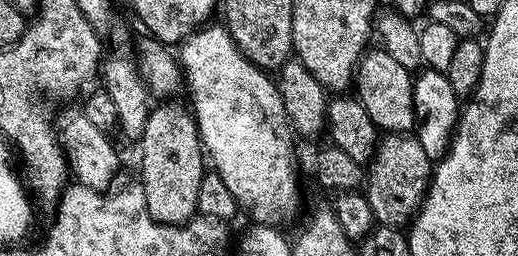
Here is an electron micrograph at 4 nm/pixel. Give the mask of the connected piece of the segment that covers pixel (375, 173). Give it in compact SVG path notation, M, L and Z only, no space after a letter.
M385 134L380 137L363 185L365 197L377 216L378 225L405 226L412 221L417 209L425 201L434 167L434 161L427 158L416 135Z

